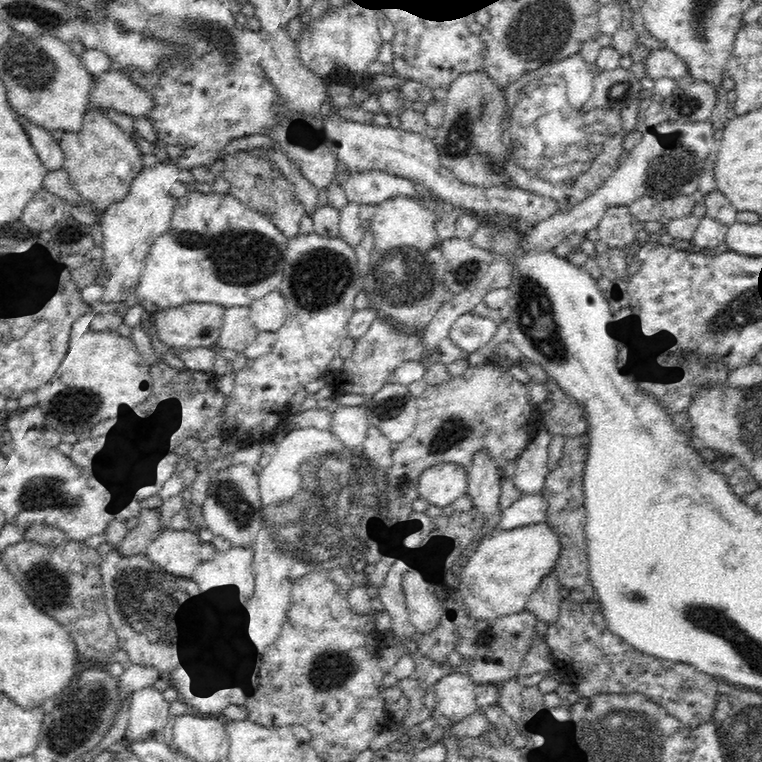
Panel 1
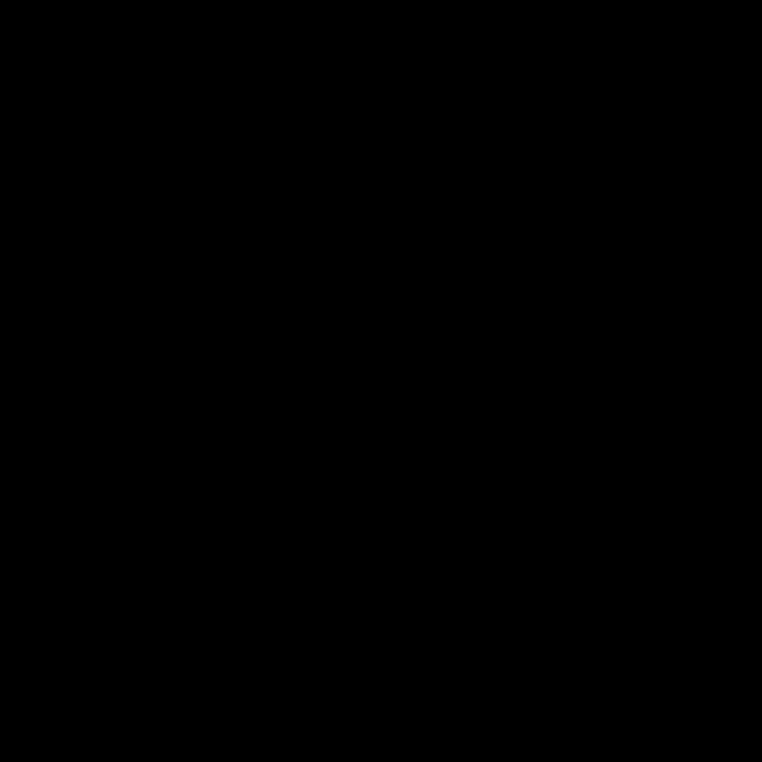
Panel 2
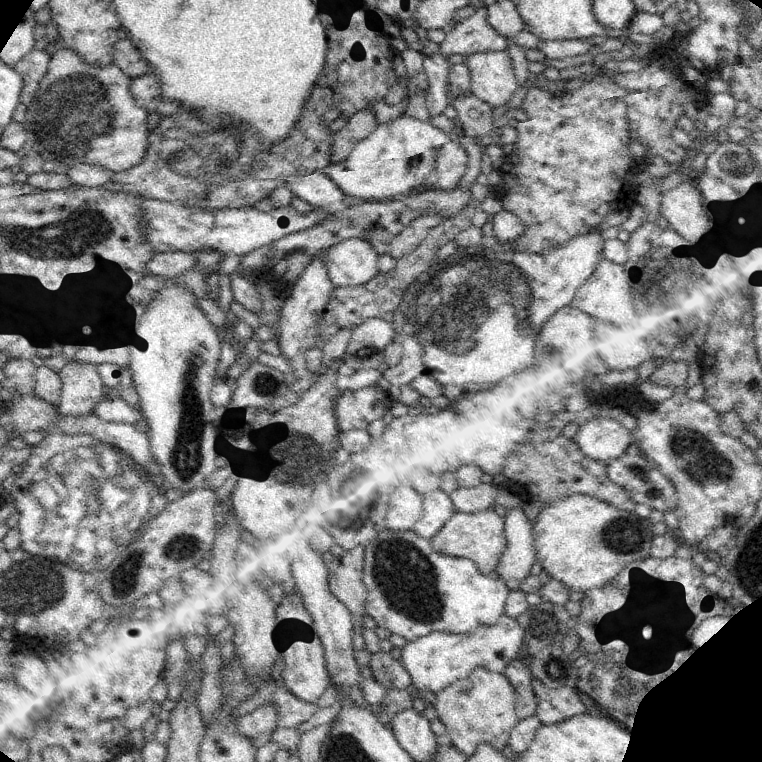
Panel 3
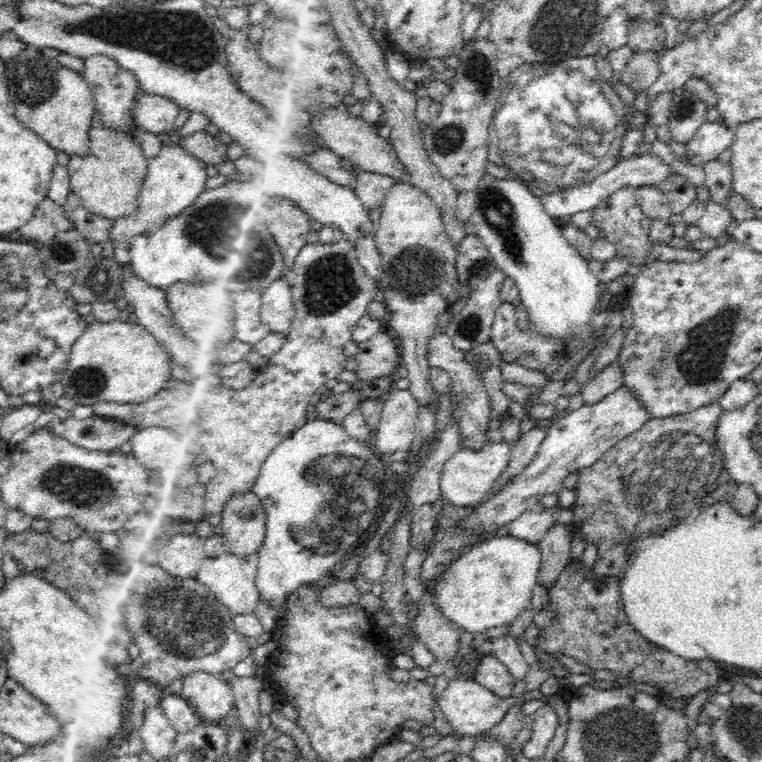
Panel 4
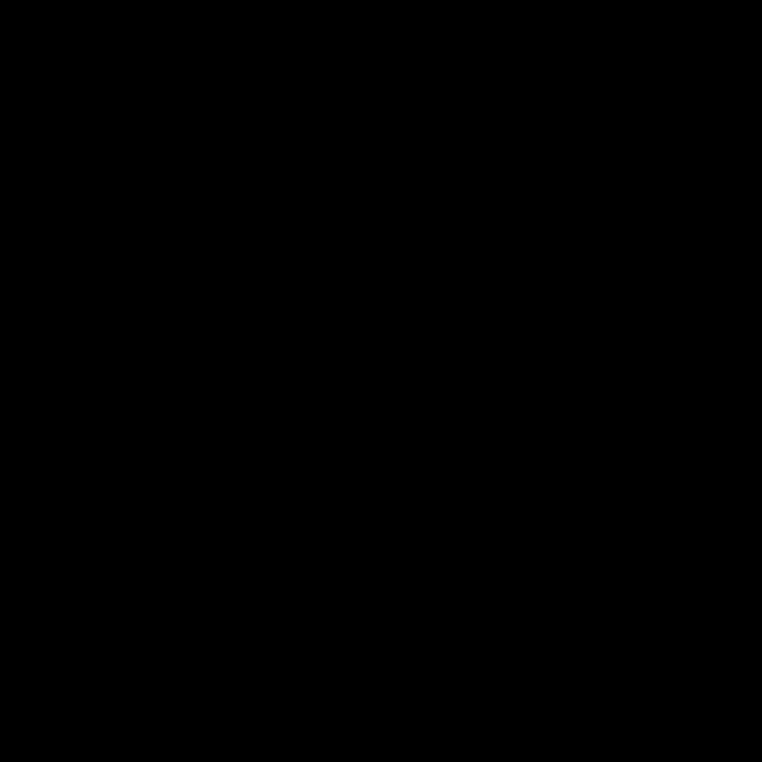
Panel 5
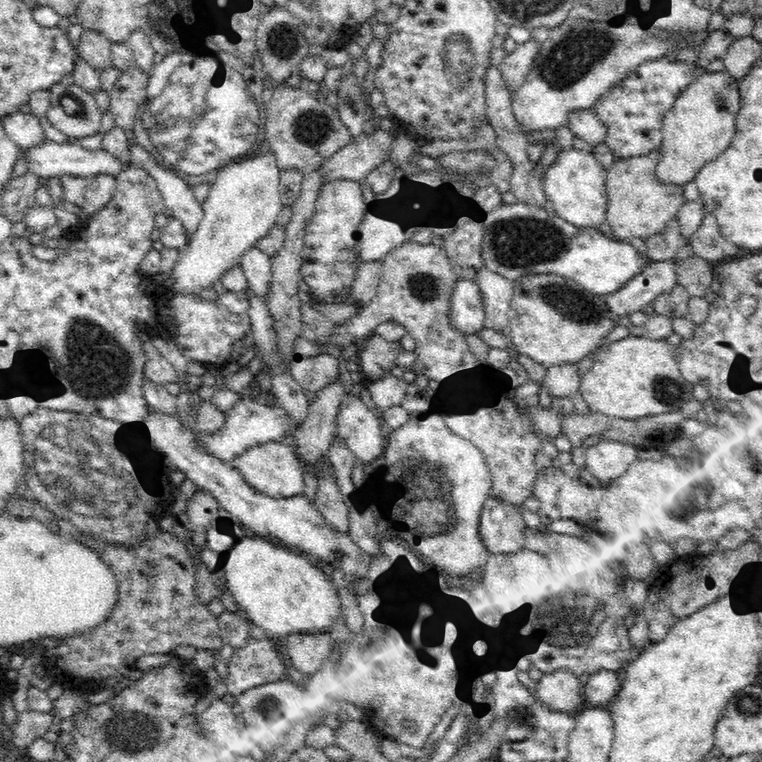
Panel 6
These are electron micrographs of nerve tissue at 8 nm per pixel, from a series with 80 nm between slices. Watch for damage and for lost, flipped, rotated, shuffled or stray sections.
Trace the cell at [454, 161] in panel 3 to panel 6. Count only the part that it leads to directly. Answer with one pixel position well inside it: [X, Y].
[308, 653]

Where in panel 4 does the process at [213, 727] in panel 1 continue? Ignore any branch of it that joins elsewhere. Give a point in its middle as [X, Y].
[178, 714]

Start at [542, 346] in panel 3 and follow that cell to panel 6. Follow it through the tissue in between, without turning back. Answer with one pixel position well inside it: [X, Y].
[502, 529]

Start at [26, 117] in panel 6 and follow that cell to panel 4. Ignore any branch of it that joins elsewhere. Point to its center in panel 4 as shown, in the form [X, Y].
[705, 146]

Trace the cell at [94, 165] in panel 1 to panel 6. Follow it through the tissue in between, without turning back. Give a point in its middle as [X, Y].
[639, 206]

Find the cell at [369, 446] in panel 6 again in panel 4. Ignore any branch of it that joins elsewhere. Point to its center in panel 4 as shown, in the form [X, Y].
[393, 433]

